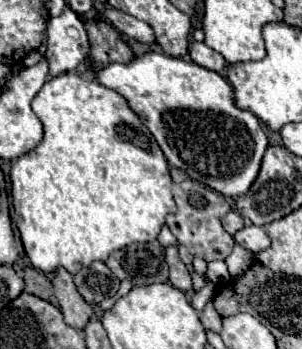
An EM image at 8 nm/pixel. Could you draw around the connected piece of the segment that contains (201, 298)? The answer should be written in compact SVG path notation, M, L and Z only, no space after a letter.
M207 281L207 285L205 285L201 291L197 291L197 293L193 295L193 299L191 299L193 309L195 309L197 313L201 313L203 307L205 307L213 297L215 297L215 291L217 291L217 287L215 287L211 281Z

